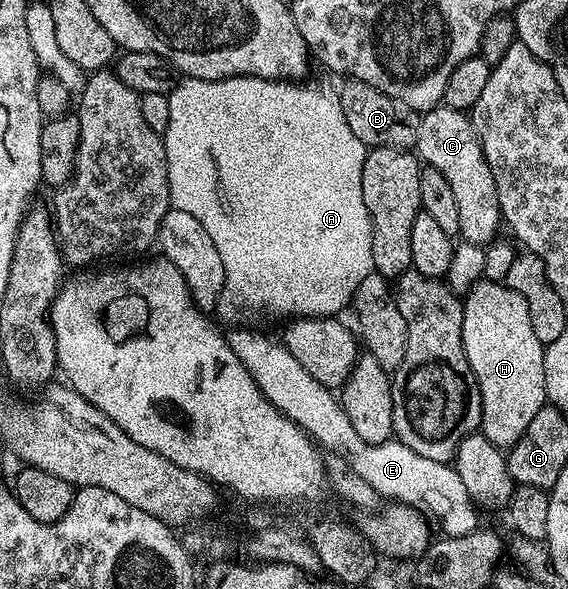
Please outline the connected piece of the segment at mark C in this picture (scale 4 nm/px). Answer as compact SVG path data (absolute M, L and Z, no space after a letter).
M444 103L422 112L415 152L425 165L435 167L439 175L447 179L451 195L455 195L459 207L460 240L488 246L503 222L499 191L495 191L495 177L491 175L491 167L487 167L487 159L483 155L477 132L473 130L472 120L462 110Z

